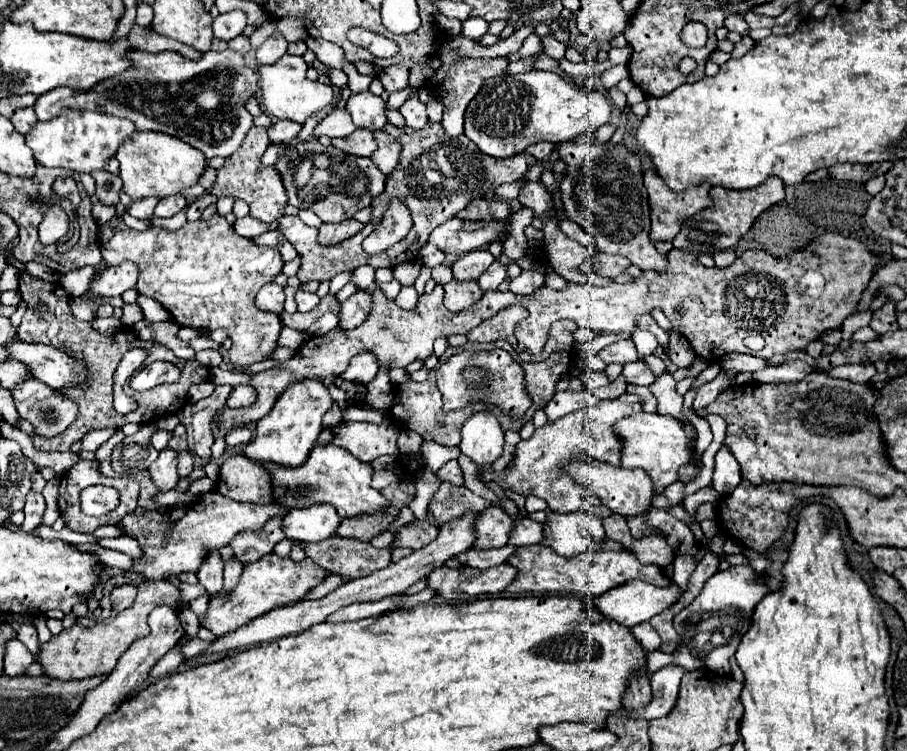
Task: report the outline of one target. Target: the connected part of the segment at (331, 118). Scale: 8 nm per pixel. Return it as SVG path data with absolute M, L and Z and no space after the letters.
M334 108L332 114L328 114L314 130L314 138L326 134L328 138L336 138L336 136L350 136L354 130L358 130L358 126L352 122L350 114L344 108Z

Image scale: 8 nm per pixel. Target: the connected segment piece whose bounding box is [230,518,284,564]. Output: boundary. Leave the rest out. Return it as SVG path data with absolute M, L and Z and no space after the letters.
M272 518L258 532L236 534L230 542L230 546L234 548L234 556L242 564L248 564L248 562L256 562L262 556L270 554L274 550L274 546L280 540L284 540L284 532L282 532L280 524L282 524L282 518Z

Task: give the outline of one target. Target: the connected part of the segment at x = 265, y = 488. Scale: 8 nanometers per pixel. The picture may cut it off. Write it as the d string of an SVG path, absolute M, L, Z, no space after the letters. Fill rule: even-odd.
M244 454L226 458L226 462L220 466L220 480L216 490L232 500L246 500L254 504L272 502L268 474L264 468L260 468L260 464Z

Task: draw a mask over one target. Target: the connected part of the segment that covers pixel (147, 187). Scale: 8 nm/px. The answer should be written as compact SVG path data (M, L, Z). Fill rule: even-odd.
M134 132L126 138L118 152L116 160L120 162L120 178L124 182L124 192L132 200L148 198L148 196L172 196L178 194L182 188L188 188L198 182L200 174L206 168L206 158L200 150L180 142L180 138L172 138L160 132Z

